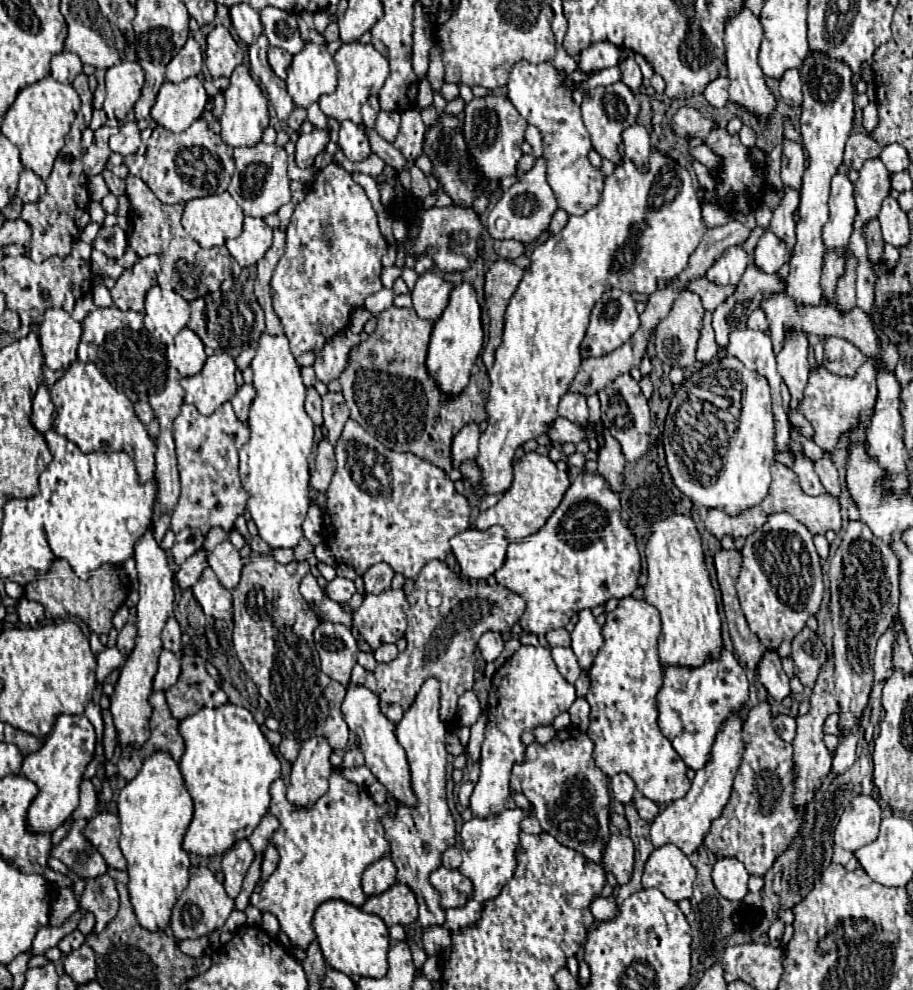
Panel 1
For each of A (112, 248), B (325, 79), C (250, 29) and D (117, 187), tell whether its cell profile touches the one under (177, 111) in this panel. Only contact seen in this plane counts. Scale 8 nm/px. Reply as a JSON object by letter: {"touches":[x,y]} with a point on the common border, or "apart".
{"A":"apart","B":"apart","C":"apart","D":"apart"}

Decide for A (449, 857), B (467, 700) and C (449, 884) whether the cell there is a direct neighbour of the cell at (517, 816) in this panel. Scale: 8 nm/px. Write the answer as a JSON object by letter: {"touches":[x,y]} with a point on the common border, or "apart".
{"A":{"touches":[461,857]},"B":"apart","C":{"touches":[472,891]}}

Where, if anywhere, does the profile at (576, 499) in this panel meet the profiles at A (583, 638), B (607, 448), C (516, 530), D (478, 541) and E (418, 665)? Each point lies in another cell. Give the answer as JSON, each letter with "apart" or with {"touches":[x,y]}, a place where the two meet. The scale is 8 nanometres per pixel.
{"A":{"touches":[585,609]},"B":{"touches":[608,483]},"C":{"touches":[548,517]},"D":{"touches":[505,559]},"E":{"touches":[515,593]}}

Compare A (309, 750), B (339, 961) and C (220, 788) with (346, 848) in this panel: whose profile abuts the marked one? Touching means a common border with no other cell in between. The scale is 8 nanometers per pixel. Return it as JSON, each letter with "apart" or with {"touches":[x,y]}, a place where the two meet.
{"A":{"touches":[314,801]},"B":{"touches":[325,901]},"C":{"touches":[271,795]}}

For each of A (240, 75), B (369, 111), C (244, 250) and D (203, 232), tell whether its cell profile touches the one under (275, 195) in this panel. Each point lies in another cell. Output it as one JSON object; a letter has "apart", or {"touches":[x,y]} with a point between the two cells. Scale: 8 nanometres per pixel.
{"A":{"touches":[247,145]},"B":"apart","C":{"touches":[254,216]},"D":{"touches":[236,202]}}

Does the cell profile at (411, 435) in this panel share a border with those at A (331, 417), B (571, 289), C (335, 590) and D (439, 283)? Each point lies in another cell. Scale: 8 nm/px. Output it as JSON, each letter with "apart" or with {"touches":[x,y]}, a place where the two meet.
{"A":{"touches":[346,404]},"B":{"touches":[486,395]},"C":"apart","D":{"touches":[421,317]}}

